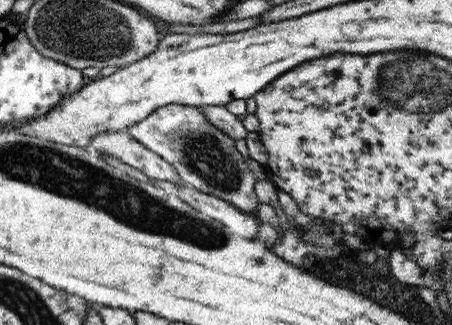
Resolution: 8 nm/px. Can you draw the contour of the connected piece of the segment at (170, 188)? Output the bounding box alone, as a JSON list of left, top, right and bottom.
[149,179,257,239]

